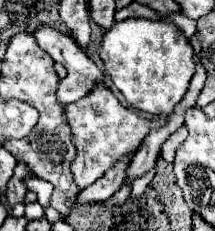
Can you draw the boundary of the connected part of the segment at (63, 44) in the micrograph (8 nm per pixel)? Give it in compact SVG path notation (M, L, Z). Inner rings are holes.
M40 27L36 31L36 39L38 45L44 47L44 51L68 71L56 93L60 103L74 103L92 93L94 87L104 85L104 73L86 57L72 37L50 27Z

